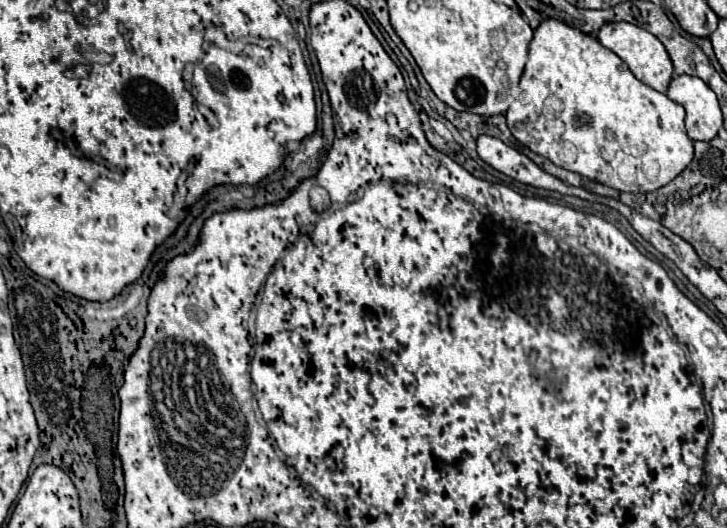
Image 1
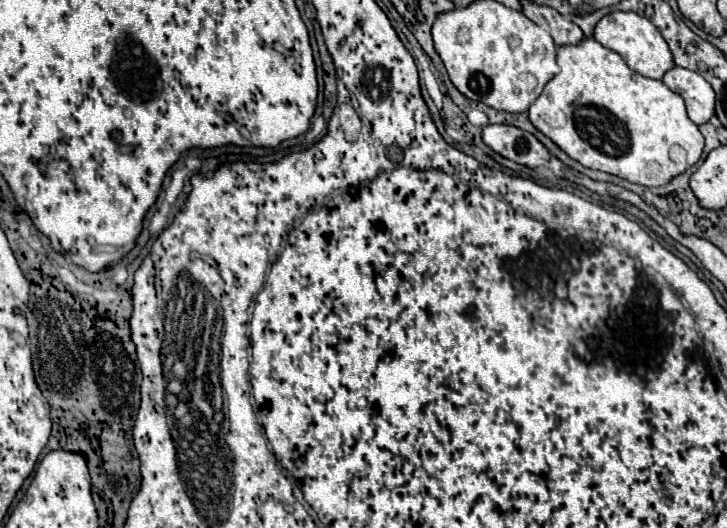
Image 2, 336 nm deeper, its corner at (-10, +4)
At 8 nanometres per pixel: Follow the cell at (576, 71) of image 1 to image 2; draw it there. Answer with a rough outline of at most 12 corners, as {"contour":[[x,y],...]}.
{"contour":[[594,38],[558,46],[528,118],[642,186],[700,160],[680,94]]}

